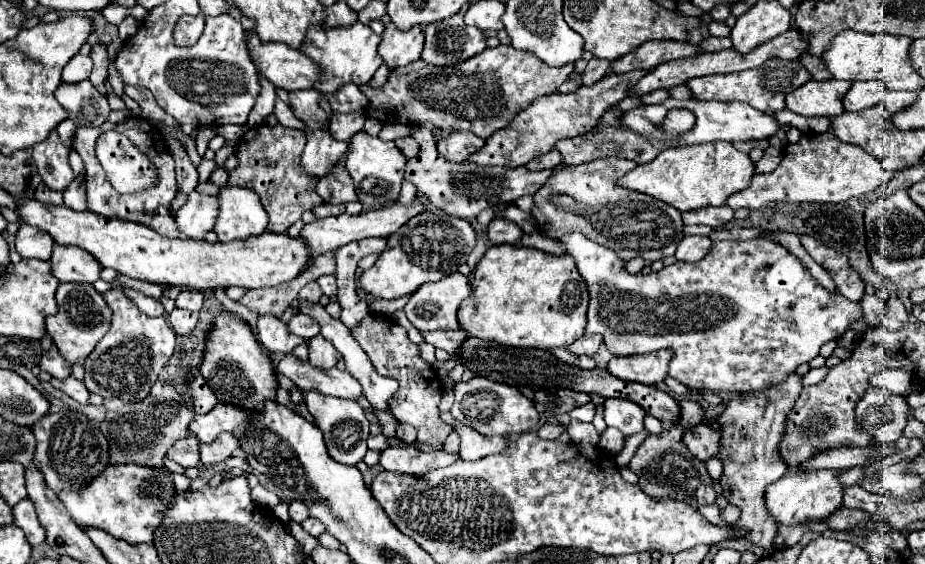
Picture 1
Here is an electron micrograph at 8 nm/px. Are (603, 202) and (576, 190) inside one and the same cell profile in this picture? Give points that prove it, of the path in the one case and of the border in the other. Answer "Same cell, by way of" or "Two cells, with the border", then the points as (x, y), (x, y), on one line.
Same cell, by way of (590, 195)

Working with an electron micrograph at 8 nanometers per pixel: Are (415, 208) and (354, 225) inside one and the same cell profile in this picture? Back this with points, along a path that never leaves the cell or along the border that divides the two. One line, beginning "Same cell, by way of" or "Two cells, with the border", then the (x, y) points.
Same cell, by way of (385, 221)

